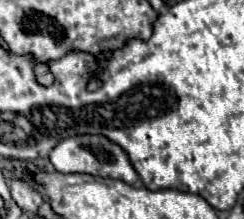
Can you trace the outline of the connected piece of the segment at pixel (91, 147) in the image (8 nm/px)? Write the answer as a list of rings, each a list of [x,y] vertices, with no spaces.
[[[73,136],[73,138],[67,138],[53,148],[49,158],[51,158],[51,164],[55,166],[55,170],[63,172],[63,174],[71,174],[71,172],[93,174],[93,176],[101,176],[101,178],[123,180],[127,184],[135,184],[139,180],[139,176],[137,176],[135,168],[131,166],[127,154],[117,144],[107,140],[105,136]]]

